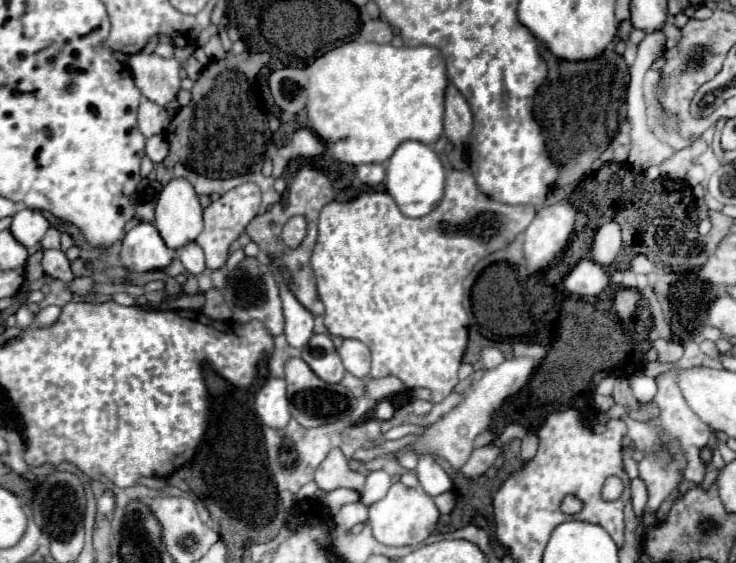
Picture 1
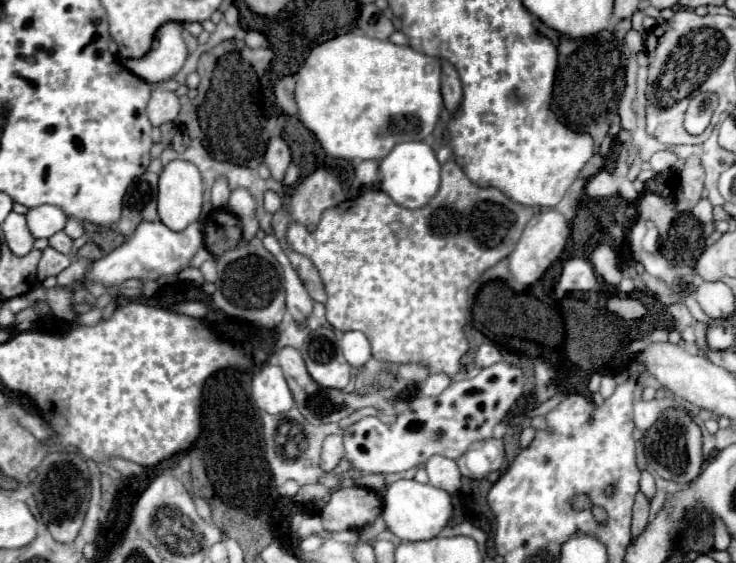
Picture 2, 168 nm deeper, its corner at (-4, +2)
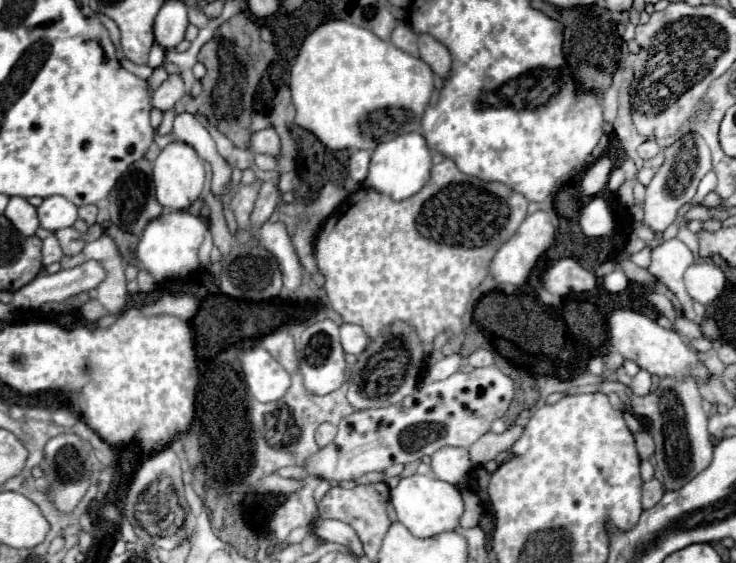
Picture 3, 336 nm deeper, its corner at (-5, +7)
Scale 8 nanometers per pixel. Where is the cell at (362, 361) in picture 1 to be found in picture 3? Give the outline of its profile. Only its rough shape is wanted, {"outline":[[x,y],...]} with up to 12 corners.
{"outline":[[358,324],[340,326],[344,352],[358,356],[368,336]]}

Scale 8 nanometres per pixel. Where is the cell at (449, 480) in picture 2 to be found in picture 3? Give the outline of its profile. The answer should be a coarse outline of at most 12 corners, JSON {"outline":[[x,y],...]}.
{"outline":[[446,446],[432,456],[436,478],[458,484],[470,472],[466,448]]}

